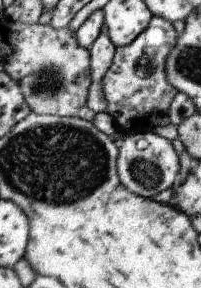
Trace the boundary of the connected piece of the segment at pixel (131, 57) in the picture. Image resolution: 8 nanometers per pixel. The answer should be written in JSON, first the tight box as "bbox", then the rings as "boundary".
{"bbox":[101,16,177,136],"boundary":[[[151,16],[144,30],[132,42],[115,47],[111,63],[101,78],[101,85],[106,99],[105,113],[112,117],[115,128],[122,136],[152,132],[154,127],[168,124],[167,108],[177,90],[166,82],[164,63],[176,37],[171,22]]]}

